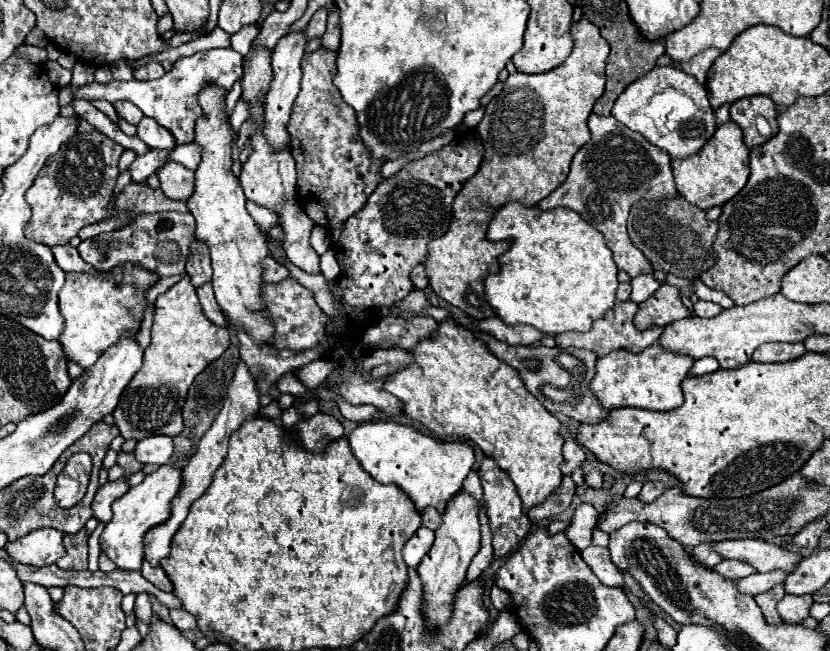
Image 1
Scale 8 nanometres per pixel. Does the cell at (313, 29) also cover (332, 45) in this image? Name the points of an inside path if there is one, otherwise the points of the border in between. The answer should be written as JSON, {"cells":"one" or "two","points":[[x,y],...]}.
{"cells":"two","points":[[322,37],[322,35],[324,35],[327,29],[327,18],[329,13]]}

